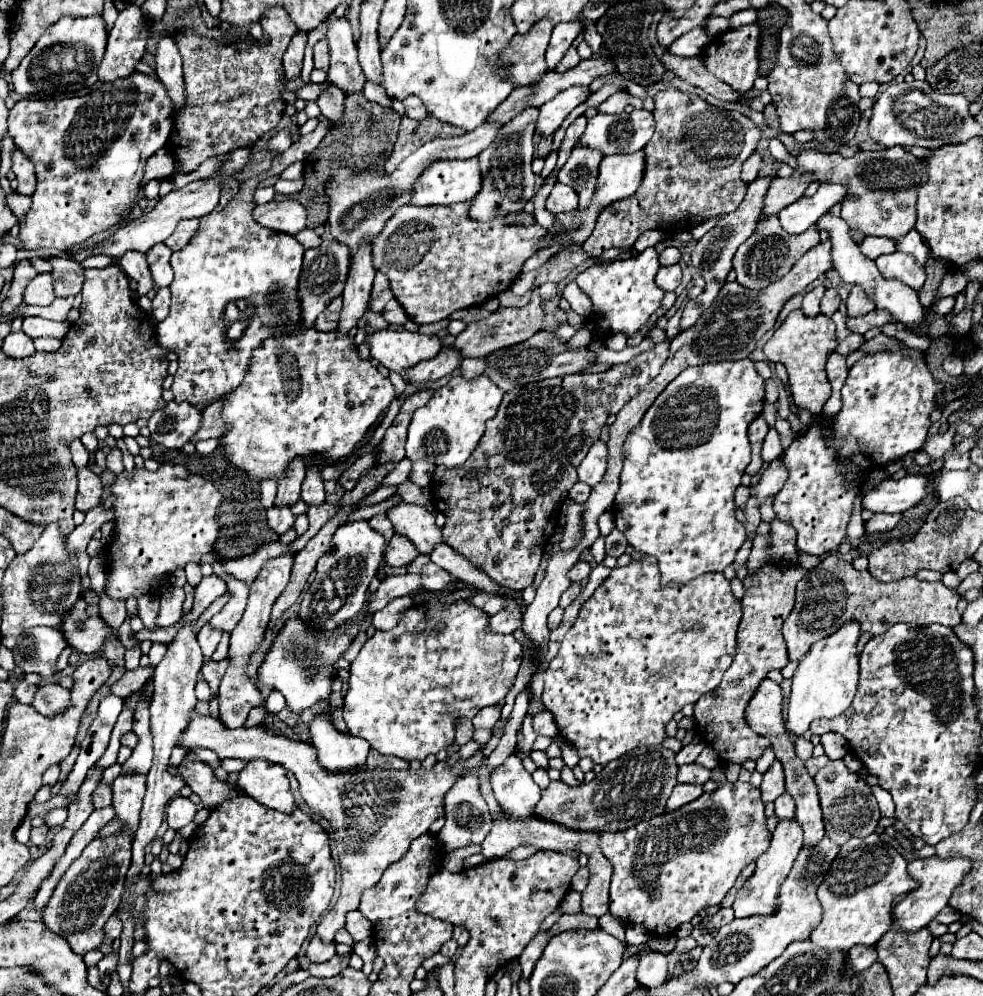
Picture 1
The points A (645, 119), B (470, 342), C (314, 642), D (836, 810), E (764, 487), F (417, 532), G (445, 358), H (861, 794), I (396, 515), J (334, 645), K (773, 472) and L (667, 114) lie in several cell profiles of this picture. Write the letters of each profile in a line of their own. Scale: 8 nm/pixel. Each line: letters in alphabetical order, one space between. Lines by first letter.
A
B
C J
D H
E K
F I
G
L

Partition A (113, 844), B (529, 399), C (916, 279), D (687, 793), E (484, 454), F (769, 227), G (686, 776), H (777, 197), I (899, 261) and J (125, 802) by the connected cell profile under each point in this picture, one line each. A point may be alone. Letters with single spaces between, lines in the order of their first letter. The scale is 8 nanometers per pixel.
A
B E
C I
D
F
G
H
J

